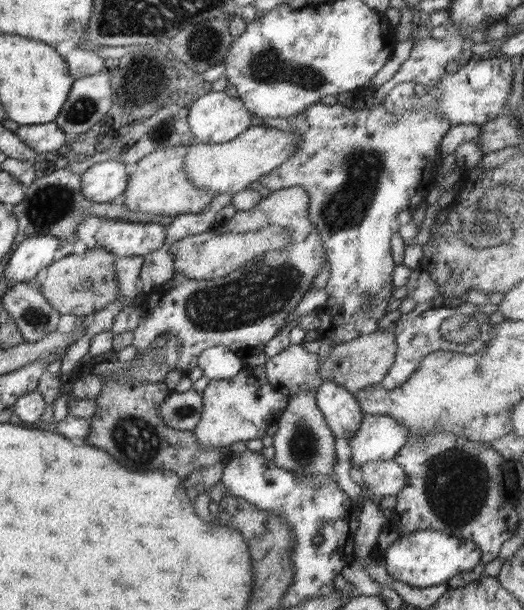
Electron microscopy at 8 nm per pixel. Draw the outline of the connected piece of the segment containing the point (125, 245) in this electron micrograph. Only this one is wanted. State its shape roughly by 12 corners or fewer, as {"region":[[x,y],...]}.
{"region":[[90,216],[75,233],[80,249],[144,257],[167,241],[160,223]]}

